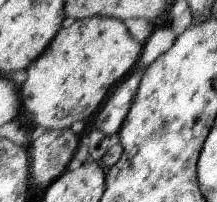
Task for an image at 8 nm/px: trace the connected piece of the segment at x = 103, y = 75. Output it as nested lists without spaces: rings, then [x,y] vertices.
[[[99,16],[76,19],[70,28],[64,28],[64,32],[52,40],[52,46],[44,56],[40,56],[40,60],[36,59],[36,64],[32,62],[26,68],[26,80],[17,88],[22,106],[38,126],[46,126],[46,129],[70,129],[78,120],[86,122],[86,118],[98,110],[114,84],[131,73],[140,52],[143,52],[142,46],[134,40],[122,20]]]

